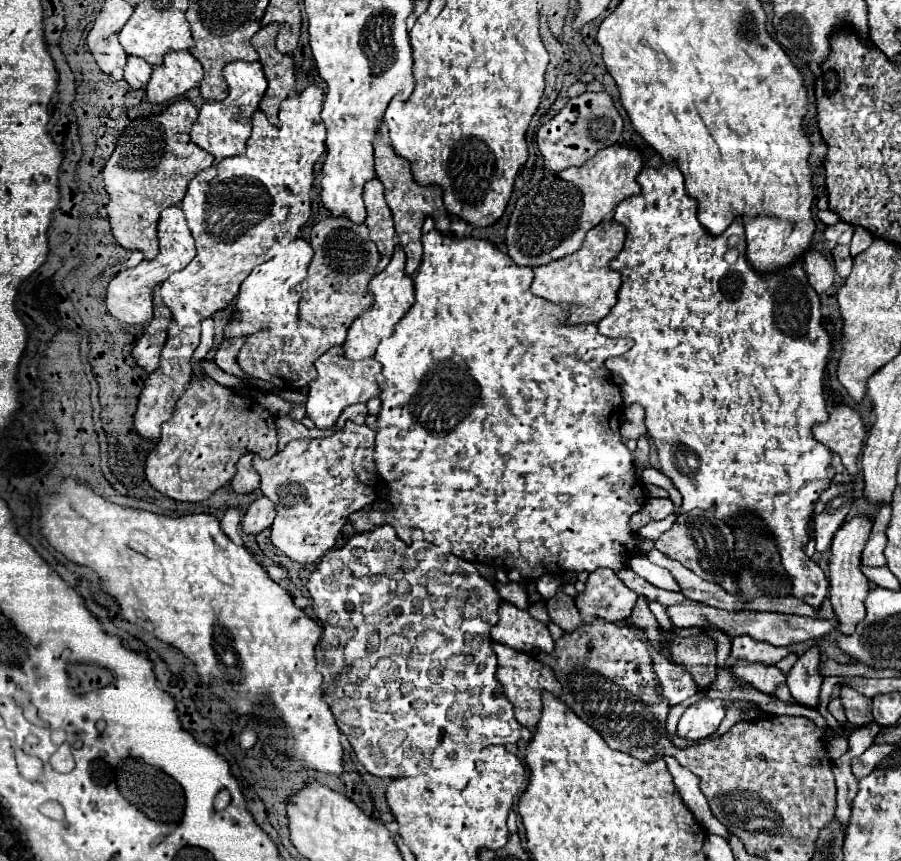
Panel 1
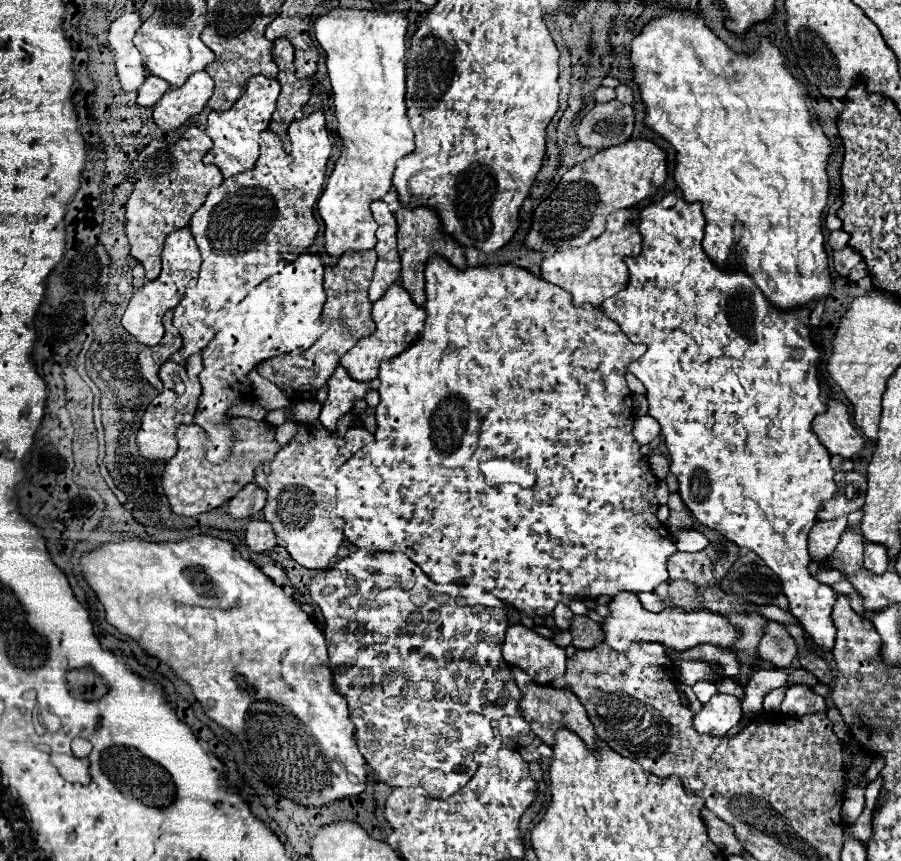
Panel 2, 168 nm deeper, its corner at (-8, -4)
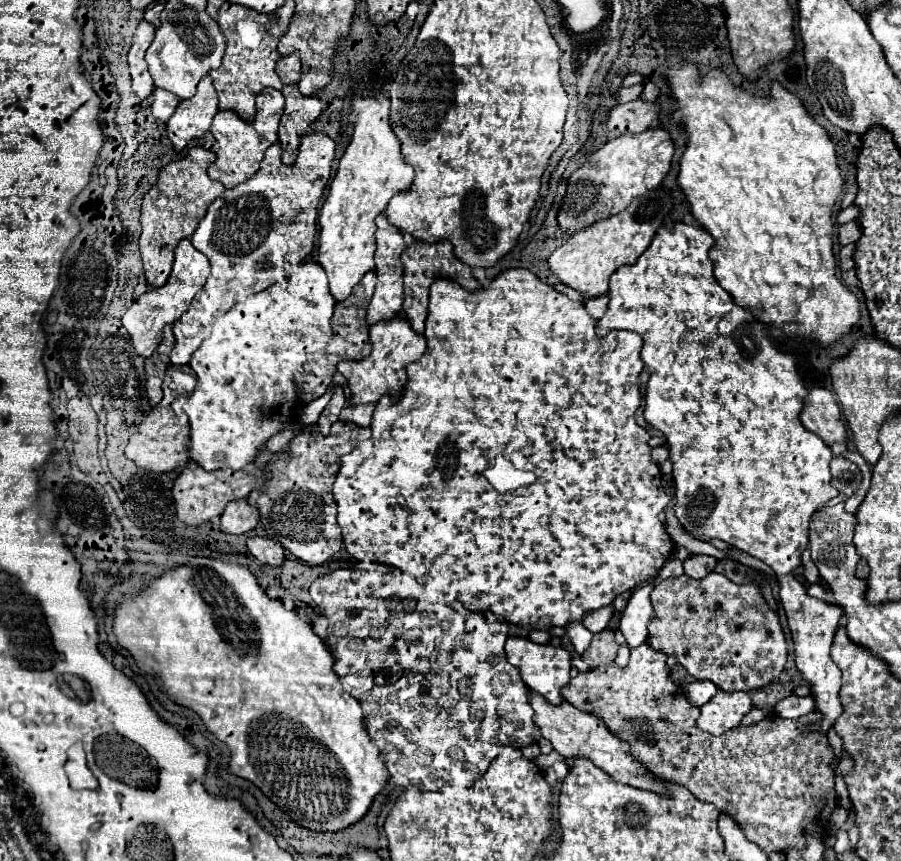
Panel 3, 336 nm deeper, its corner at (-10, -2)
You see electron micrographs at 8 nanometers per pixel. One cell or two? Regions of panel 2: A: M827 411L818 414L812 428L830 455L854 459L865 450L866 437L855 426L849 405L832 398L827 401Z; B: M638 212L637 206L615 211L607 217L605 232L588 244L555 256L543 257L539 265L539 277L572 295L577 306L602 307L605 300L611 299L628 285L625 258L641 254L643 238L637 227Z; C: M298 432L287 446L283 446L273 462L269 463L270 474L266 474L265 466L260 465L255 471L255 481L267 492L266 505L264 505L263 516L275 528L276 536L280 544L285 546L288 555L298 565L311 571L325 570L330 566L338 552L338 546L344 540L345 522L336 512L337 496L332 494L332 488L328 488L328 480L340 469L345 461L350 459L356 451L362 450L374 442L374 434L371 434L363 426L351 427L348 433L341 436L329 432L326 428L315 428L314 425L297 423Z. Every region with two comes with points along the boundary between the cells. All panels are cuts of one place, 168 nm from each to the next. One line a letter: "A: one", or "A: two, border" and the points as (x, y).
A: one
B: one
C: one

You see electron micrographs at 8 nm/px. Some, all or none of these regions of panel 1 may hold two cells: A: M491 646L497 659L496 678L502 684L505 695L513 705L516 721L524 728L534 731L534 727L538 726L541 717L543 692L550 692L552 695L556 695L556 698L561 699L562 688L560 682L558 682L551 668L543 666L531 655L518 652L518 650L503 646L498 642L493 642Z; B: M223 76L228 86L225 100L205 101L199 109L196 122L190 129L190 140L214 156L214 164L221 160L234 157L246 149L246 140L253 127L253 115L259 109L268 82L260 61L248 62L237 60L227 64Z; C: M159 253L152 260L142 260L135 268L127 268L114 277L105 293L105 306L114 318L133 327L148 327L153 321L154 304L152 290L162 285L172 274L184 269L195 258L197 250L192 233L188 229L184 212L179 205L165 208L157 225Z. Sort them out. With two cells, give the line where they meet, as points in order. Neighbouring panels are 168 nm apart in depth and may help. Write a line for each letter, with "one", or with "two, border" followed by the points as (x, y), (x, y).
A: one
B: one
C: one

